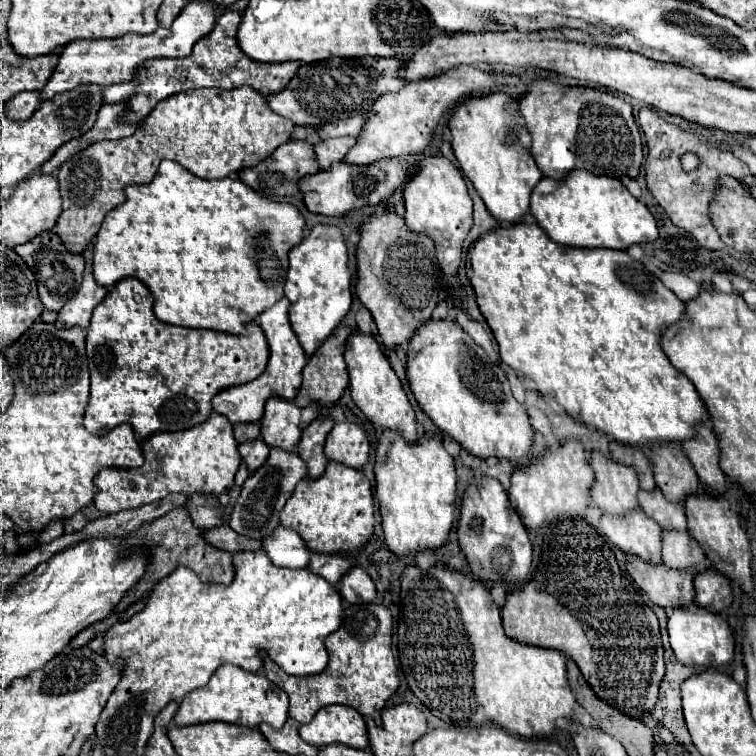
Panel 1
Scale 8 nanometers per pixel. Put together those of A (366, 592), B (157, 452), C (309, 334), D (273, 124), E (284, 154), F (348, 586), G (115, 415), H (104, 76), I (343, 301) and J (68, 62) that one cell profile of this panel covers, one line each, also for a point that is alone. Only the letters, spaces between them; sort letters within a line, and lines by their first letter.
A F
B
C I
D
E
G
H J

